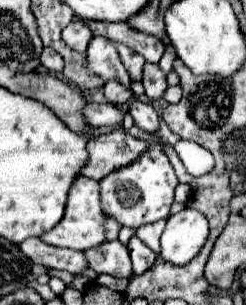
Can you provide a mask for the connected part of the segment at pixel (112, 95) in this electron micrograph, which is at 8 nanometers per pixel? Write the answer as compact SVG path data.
M110 80L110 82L106 82L106 86L104 86L104 98L106 98L106 102L110 102L112 106L118 106L118 108L122 108L128 100L130 100L130 90L126 90L122 84L118 84L118 82L114 82L114 80Z

